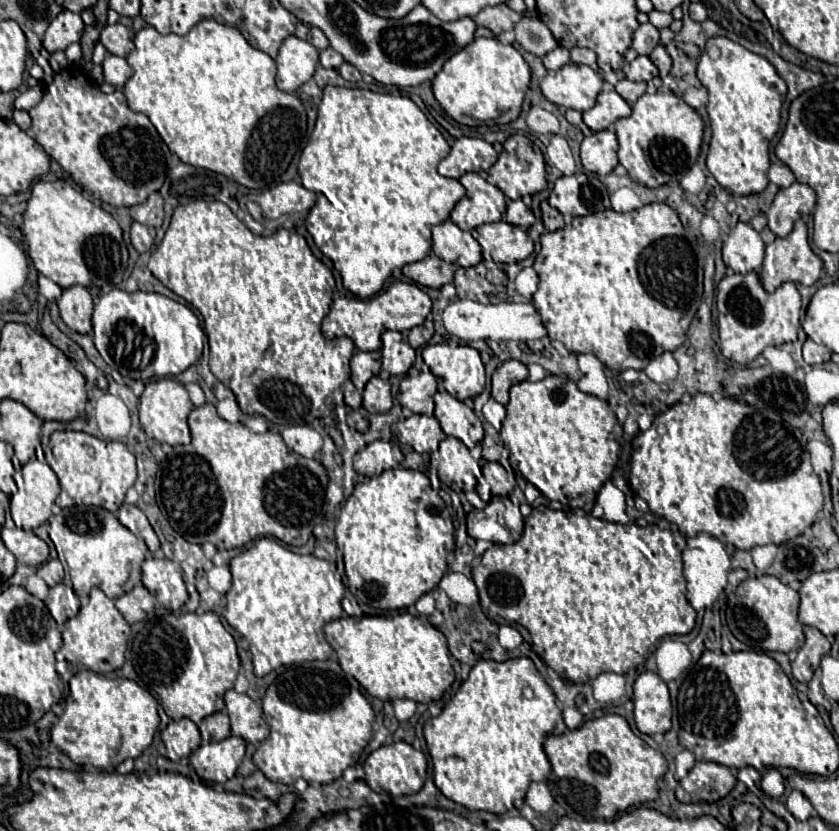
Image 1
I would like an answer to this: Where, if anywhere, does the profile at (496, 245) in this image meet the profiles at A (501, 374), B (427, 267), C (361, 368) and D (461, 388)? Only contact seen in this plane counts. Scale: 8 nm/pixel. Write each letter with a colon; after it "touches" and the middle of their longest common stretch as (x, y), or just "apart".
A: apart
B: apart
C: apart
D: apart

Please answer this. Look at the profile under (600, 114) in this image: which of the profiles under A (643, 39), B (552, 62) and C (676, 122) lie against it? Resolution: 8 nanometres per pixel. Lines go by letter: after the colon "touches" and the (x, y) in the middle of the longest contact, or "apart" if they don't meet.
A: apart
B: apart
C: touches (622, 117)

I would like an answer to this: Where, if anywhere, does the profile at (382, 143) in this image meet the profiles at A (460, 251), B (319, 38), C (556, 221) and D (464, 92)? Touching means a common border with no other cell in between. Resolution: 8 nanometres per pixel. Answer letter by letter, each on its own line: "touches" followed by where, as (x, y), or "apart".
A: touches (431, 232)
B: apart
C: apart
D: apart

